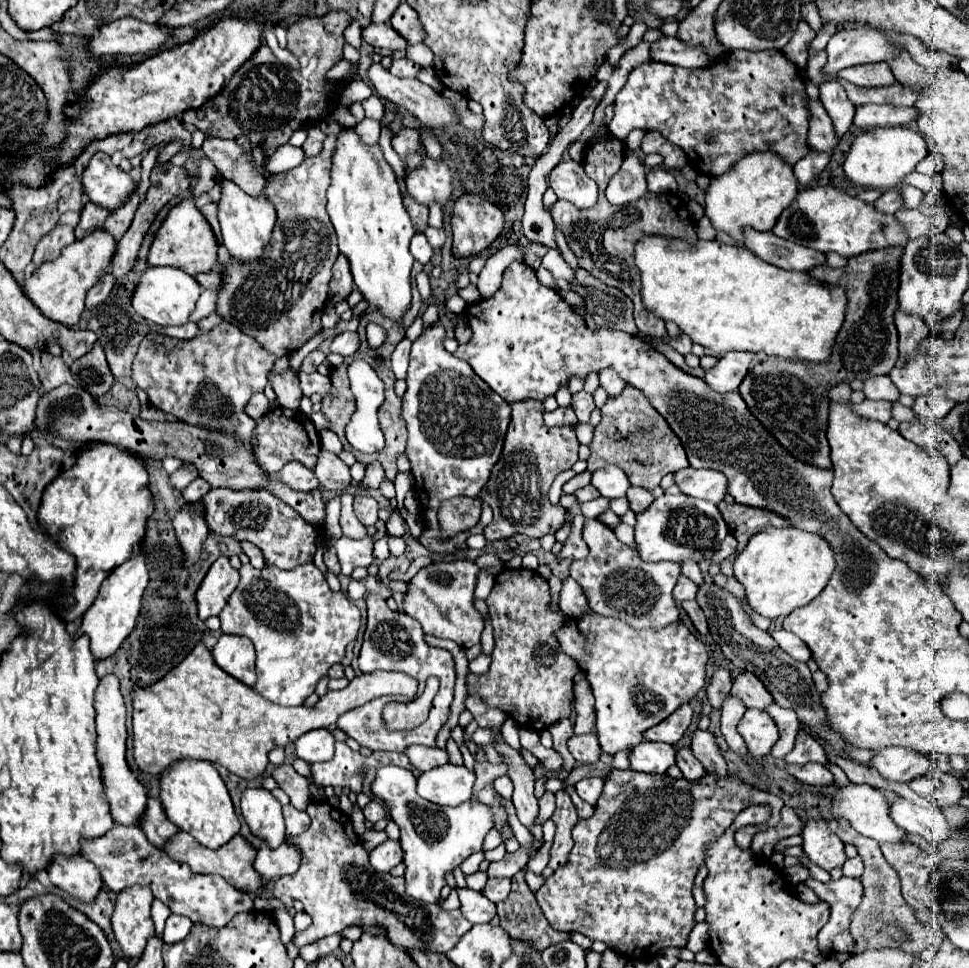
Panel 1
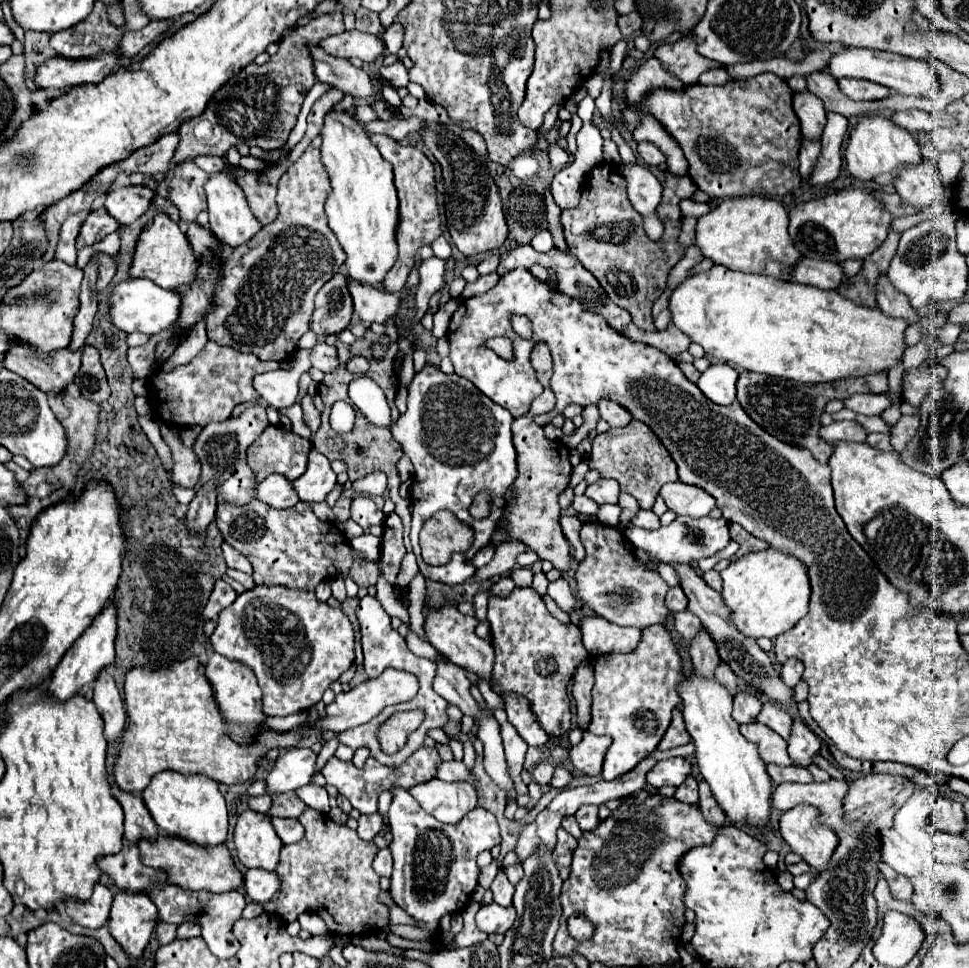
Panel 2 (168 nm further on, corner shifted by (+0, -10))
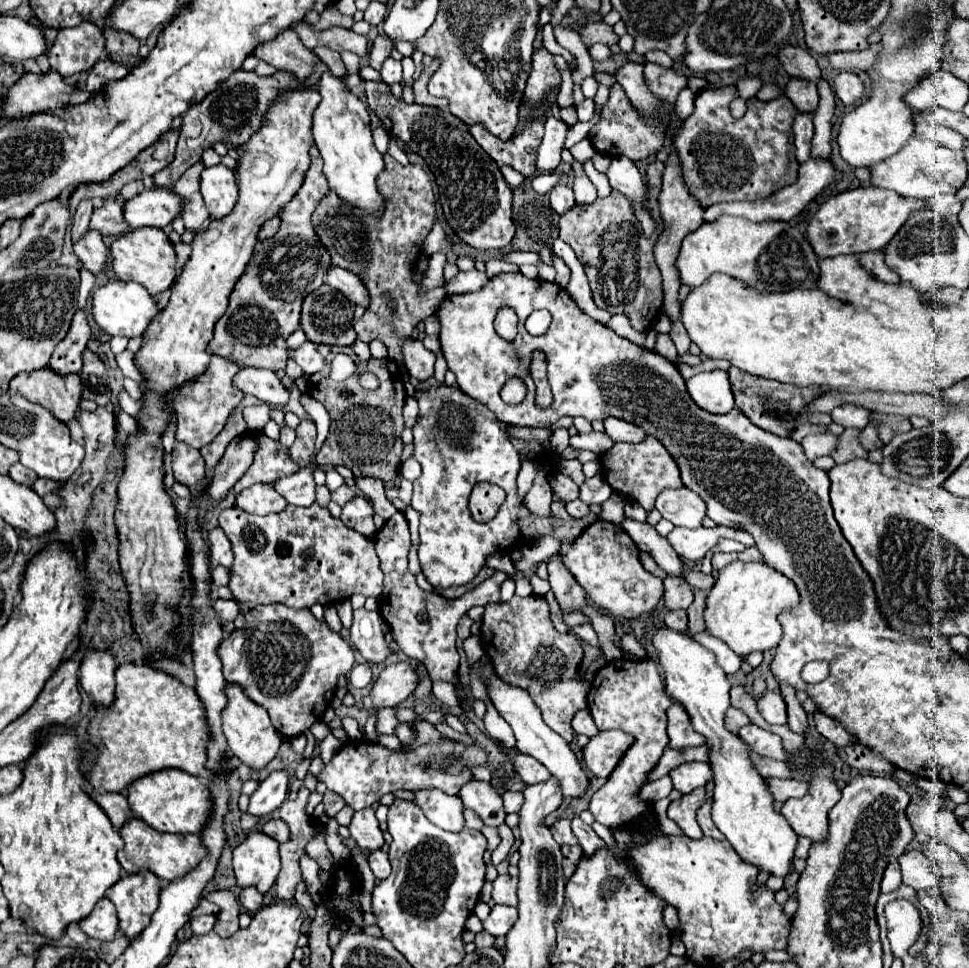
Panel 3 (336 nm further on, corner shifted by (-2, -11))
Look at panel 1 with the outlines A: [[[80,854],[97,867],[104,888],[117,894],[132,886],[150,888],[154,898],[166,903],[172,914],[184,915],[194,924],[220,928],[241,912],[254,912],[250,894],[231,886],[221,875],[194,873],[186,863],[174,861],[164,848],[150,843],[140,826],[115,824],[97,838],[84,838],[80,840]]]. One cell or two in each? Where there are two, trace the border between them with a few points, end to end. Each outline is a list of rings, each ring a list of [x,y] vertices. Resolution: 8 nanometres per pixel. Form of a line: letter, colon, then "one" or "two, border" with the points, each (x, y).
A: one

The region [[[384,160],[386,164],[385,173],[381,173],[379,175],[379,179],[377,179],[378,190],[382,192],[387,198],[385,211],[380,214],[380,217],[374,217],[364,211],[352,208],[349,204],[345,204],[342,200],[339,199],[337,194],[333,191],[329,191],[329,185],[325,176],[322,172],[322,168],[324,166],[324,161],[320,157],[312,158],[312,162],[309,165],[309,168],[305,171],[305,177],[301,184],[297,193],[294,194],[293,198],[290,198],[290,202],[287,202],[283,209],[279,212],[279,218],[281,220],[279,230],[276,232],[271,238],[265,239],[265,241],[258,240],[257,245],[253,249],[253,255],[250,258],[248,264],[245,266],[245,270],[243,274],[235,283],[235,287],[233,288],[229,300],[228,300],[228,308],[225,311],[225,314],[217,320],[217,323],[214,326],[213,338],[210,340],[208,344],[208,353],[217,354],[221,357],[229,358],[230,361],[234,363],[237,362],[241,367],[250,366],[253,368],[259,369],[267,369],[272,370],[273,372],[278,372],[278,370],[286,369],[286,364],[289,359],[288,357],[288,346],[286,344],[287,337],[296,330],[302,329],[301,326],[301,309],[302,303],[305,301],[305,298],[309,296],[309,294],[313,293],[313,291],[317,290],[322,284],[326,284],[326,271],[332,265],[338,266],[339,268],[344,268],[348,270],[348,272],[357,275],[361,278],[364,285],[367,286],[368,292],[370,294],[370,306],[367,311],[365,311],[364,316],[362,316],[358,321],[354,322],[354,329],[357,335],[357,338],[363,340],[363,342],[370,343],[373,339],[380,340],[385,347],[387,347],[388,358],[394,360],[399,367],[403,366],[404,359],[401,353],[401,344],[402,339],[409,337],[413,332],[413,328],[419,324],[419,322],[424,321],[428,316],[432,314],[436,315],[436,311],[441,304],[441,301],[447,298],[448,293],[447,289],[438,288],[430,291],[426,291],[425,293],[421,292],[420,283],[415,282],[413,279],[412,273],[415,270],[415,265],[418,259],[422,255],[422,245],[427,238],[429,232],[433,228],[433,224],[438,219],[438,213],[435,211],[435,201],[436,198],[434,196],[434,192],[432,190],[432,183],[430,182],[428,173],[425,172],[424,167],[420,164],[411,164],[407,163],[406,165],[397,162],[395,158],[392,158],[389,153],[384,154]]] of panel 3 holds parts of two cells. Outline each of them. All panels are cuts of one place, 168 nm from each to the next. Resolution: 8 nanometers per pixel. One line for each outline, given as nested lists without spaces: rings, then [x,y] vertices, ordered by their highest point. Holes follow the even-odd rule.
[[[389,153],[384,154],[384,160],[386,170],[379,175],[377,186],[387,198],[387,203],[380,217],[352,208],[335,192],[328,191],[314,210],[312,220],[318,239],[330,254],[332,265],[357,275],[367,286],[370,306],[364,316],[354,322],[357,338],[366,343],[375,338],[380,340],[389,351],[388,358],[401,367],[404,363],[402,339],[409,337],[419,322],[436,315],[448,293],[444,288],[422,293],[420,283],[415,282],[412,275],[422,255],[423,242],[438,219],[436,198],[428,173],[422,165],[401,164]]]
[[[320,157],[312,158],[309,168],[297,193],[279,212],[281,220],[279,230],[265,241],[258,240],[253,249],[253,255],[245,266],[243,274],[235,283],[225,314],[217,320],[214,326],[213,338],[208,344],[208,353],[229,358],[241,367],[272,370],[286,369],[288,357],[287,337],[296,330],[302,329],[301,309],[305,298],[322,284],[326,284],[326,271],[332,266],[329,252],[318,239],[313,226],[313,212],[329,191],[329,185],[322,172],[324,161]]]

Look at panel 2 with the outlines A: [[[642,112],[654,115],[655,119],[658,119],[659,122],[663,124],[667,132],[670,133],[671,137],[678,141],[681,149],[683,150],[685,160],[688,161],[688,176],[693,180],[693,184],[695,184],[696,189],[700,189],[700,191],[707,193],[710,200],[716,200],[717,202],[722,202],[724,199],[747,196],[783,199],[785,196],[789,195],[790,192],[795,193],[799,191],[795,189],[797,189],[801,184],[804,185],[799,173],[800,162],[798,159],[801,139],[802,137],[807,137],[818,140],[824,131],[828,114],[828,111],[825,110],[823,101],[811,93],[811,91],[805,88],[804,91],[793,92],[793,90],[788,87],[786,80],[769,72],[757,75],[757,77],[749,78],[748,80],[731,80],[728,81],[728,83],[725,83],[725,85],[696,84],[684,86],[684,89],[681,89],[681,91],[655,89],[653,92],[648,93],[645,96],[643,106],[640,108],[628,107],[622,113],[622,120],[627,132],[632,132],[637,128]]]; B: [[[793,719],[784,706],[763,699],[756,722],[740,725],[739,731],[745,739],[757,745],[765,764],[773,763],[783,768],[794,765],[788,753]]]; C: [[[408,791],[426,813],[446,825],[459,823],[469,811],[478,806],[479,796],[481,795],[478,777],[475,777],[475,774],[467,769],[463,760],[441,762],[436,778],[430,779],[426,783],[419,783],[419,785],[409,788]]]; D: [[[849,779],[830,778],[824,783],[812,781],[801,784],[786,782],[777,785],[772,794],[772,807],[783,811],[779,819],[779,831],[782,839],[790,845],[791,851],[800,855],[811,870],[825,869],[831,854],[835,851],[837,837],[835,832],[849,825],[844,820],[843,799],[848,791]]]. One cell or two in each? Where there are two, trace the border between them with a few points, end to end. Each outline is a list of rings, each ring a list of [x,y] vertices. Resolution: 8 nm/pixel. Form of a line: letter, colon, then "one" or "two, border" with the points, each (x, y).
A: two, border (794, 92), (791, 106), (798, 118), (802, 136)
B: two, border (756, 722), (771, 728), (787, 740)
C: two, border (436, 778), (446, 781), (465, 781), (474, 789), (478, 796)
D: two, border (783, 812), (800, 803), (811, 804), (819, 811), (819, 819), (834, 832)

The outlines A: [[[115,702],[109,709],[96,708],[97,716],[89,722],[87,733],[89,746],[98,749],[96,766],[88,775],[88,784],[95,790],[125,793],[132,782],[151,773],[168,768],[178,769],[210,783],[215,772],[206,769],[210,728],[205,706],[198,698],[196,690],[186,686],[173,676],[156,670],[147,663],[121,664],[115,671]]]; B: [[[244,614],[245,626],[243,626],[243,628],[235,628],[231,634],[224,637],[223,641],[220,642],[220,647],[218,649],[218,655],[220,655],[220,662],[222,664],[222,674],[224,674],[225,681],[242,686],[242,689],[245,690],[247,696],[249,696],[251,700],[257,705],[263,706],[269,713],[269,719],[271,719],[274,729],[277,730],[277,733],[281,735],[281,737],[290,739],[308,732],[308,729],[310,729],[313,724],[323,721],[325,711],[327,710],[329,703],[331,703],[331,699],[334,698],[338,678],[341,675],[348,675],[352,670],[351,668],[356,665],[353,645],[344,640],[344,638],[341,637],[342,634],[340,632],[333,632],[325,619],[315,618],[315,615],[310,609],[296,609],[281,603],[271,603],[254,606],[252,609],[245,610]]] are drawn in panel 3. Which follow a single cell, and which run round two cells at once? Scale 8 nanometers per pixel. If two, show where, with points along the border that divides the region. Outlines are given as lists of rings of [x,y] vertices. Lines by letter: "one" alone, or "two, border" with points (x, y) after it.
A: one
B: one

